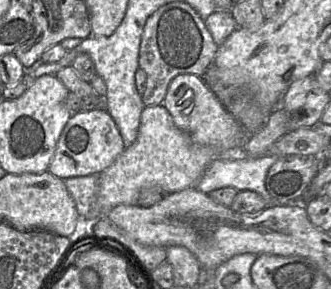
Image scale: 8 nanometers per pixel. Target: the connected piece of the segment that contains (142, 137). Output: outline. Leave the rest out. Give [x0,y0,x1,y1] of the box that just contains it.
[99,105,218,217]

